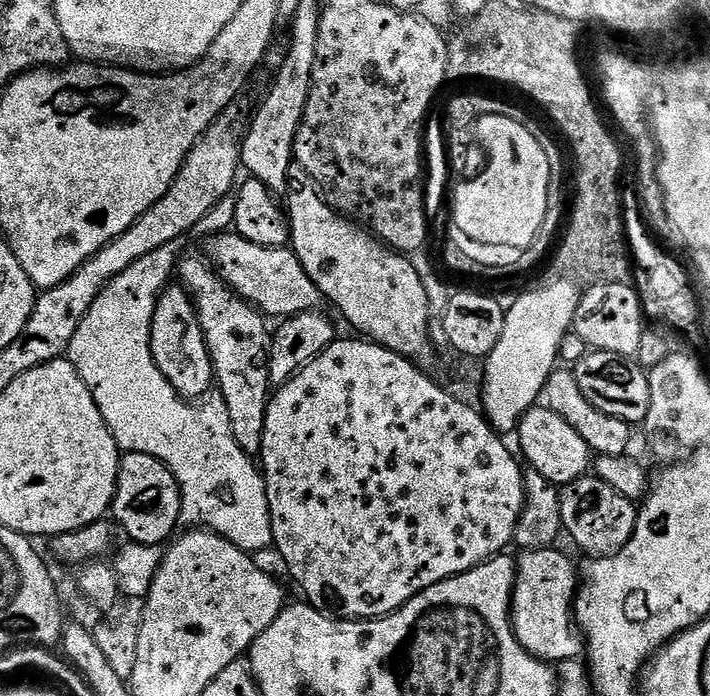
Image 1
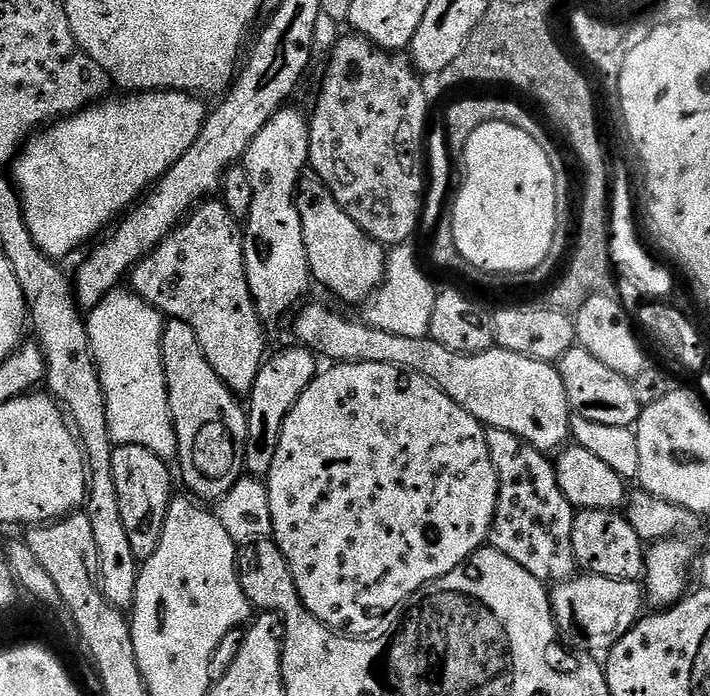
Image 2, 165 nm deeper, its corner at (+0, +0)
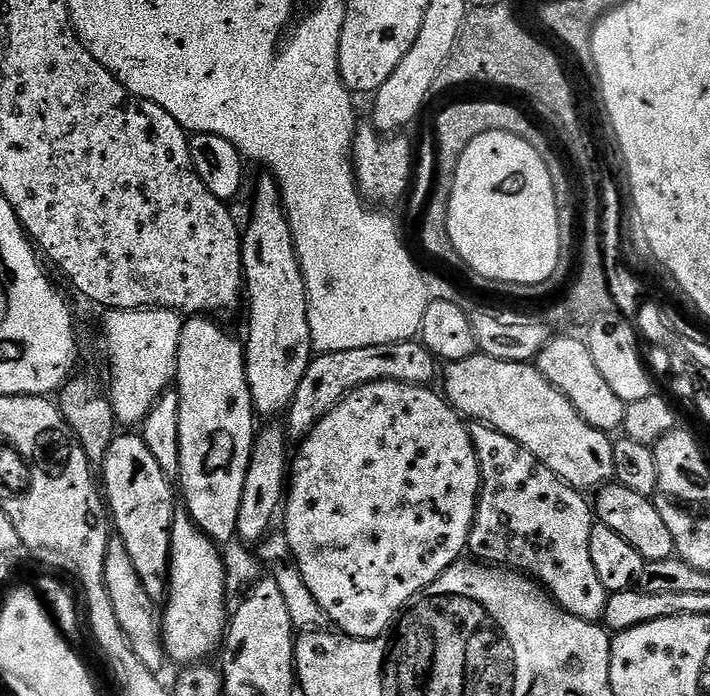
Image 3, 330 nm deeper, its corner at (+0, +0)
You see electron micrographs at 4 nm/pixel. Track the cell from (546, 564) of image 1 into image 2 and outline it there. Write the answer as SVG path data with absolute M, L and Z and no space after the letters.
M577 574L571 580L557 583L550 595L552 617L556 619L561 637L573 649L589 654L611 652L612 647L641 619L645 611L644 604L646 605L645 589L637 581L611 580L591 574Z

